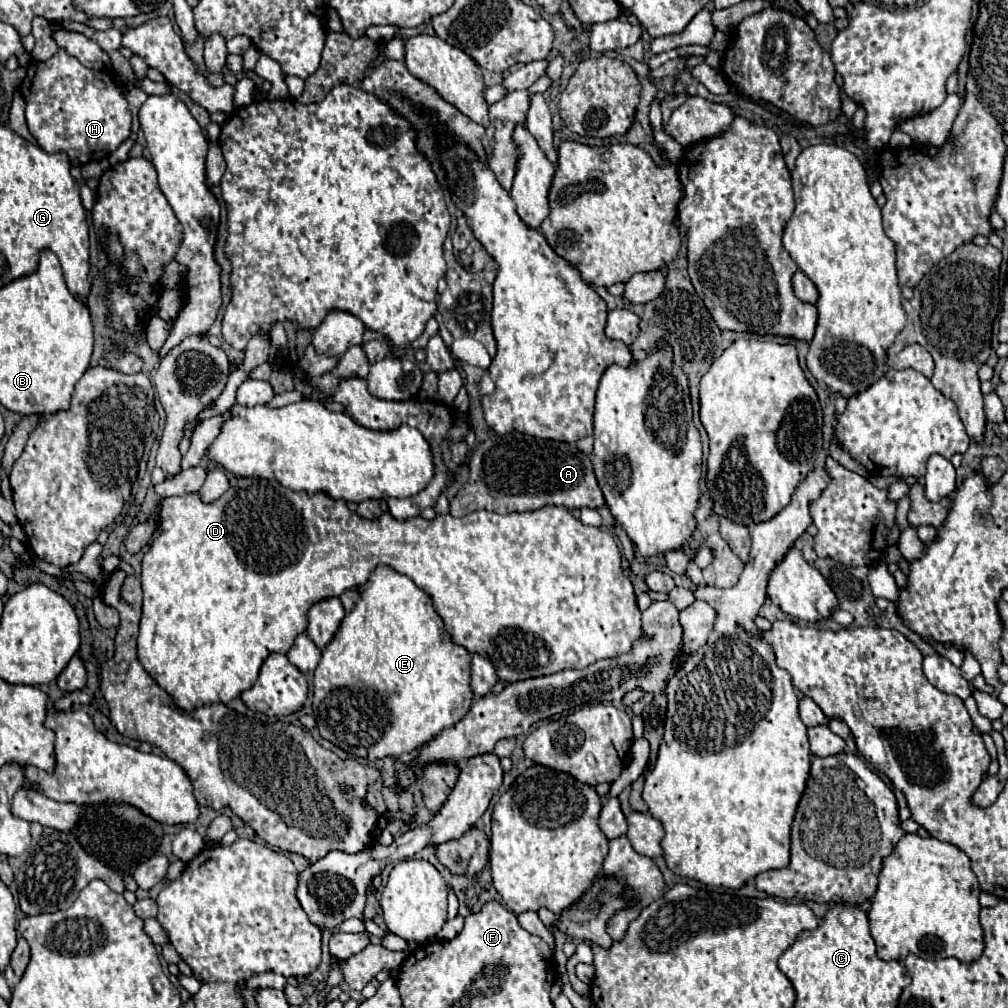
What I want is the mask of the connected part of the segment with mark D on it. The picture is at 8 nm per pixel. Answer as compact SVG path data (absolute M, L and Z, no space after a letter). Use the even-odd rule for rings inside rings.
M241 478L239 488L227 490L219 500L211 504L203 504L199 500L199 494L185 494L185 496L171 496L165 498L163 510L161 510L161 526L157 532L157 538L153 538L147 554L143 556L143 572L141 572L141 584L143 584L143 614L139 622L139 636L137 636L137 654L143 668L149 672L149 676L173 698L173 702L181 710L195 710L199 706L209 706L215 702L229 704L233 698L237 698L241 692L249 690L259 674L259 668L263 660L273 654L281 652L287 654L293 646L293 640L297 634L305 632L307 628L307 610L331 596L343 594L347 588L361 586L371 570L375 570L379 564L391 566L399 574L409 576L421 590L425 590L435 604L435 610L445 620L445 628L451 634L453 642L459 646L465 646L469 652L479 652L481 656L487 656L497 676L503 682L517 682L537 676L549 676L561 670L571 668L585 668L601 658L617 658L619 654L625 654L631 650L633 642L643 638L641 628L641 610L637 608L637 598L633 592L631 580L623 574L621 568L621 552L617 548L615 538L593 526L581 524L577 518L569 514L567 508L561 506L545 506L533 512L513 512L513 514L497 514L489 510L477 510L463 518L455 518L451 514L437 514L433 520L425 520L421 516L409 518L409 520L397 520L389 512L383 512L377 520L365 520L359 518L357 512L349 510L345 500L331 500L325 494L309 496L307 492L293 492L285 486L281 486L275 480L265 478Z

